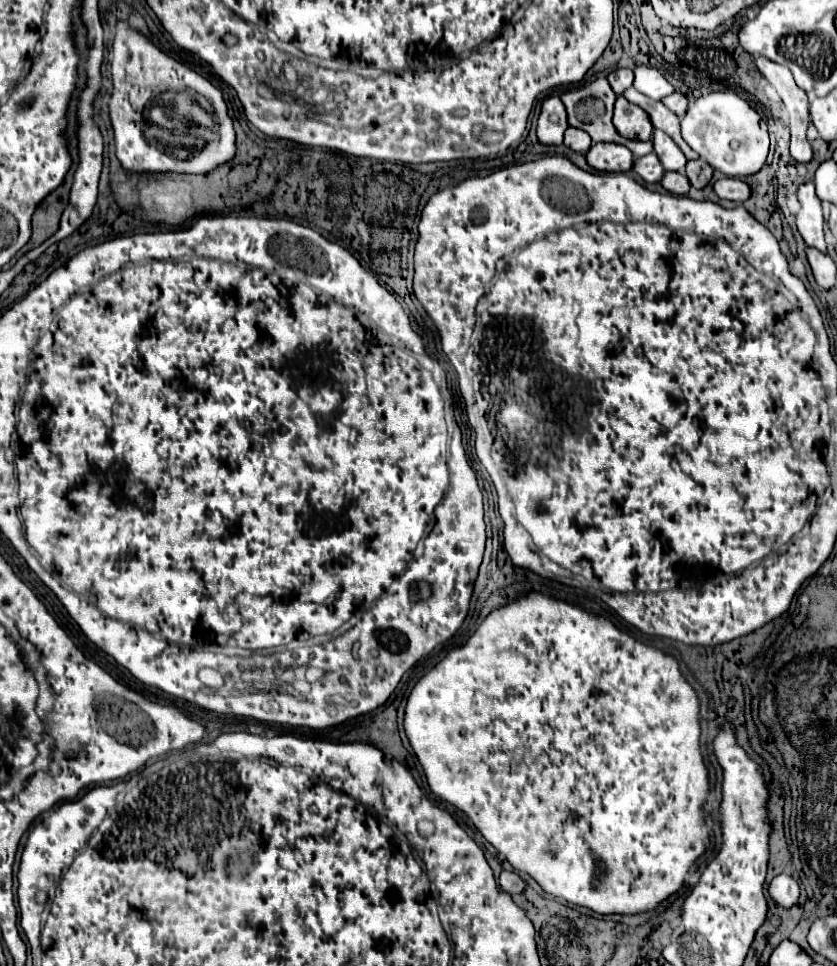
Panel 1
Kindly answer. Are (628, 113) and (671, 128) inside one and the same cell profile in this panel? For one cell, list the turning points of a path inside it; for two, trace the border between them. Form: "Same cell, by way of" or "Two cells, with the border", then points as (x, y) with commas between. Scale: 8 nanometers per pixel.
Two cells, with the border (622, 96), (622, 98), (628, 99), (633, 105), (637, 105), (637, 107), (640, 107), (647, 113), (654, 130)

